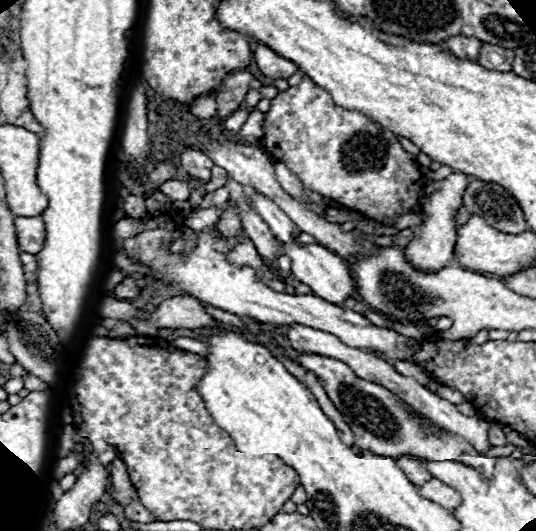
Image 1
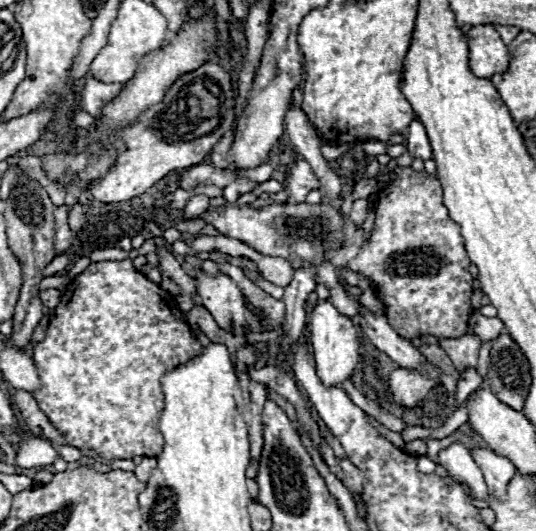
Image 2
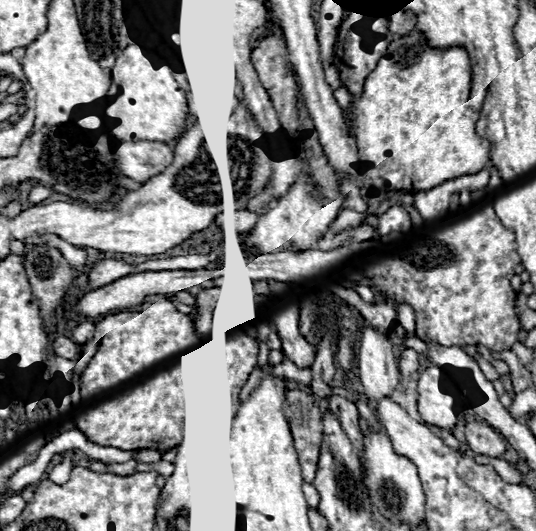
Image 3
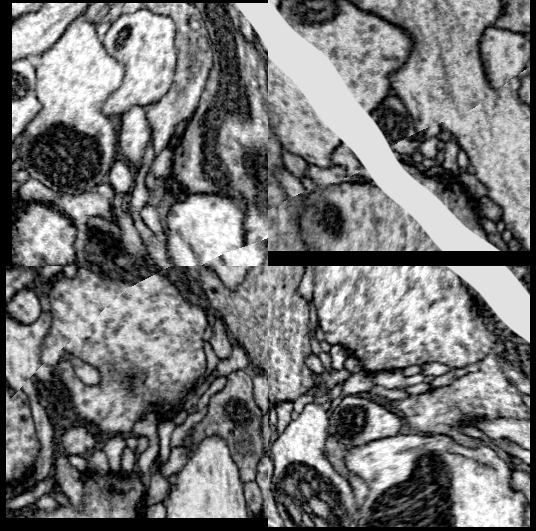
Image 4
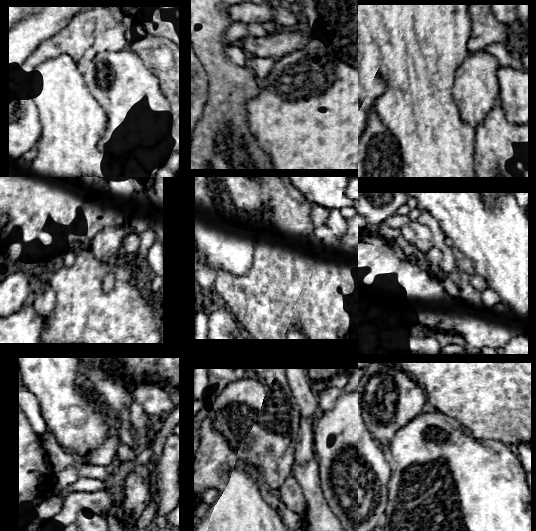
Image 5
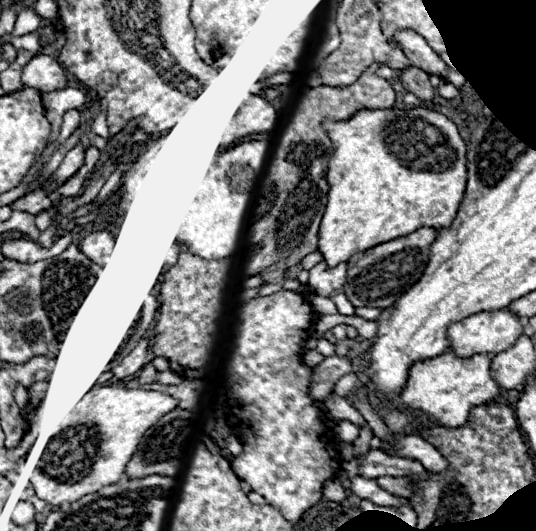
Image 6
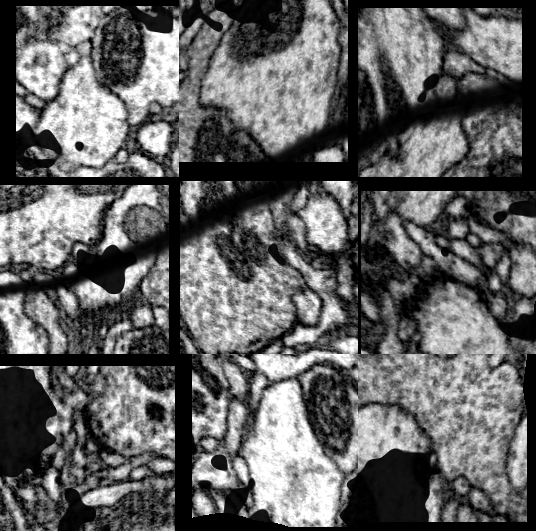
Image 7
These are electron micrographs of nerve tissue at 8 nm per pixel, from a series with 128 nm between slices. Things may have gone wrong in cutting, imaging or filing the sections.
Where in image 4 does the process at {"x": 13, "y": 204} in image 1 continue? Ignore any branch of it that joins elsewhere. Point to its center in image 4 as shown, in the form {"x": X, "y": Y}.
{"x": 150, "y": 43}

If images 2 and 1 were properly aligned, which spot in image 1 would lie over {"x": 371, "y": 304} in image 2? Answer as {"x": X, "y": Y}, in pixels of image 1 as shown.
{"x": 338, "y": 230}

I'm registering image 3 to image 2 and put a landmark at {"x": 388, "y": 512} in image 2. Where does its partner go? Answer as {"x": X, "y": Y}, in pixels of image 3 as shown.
{"x": 442, "y": 520}

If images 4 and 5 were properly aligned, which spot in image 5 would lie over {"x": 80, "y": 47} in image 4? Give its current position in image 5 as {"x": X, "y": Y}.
{"x": 66, "y": 65}

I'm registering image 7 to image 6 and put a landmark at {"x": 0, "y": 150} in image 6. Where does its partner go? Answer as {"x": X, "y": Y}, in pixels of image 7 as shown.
{"x": 2, "y": 328}

